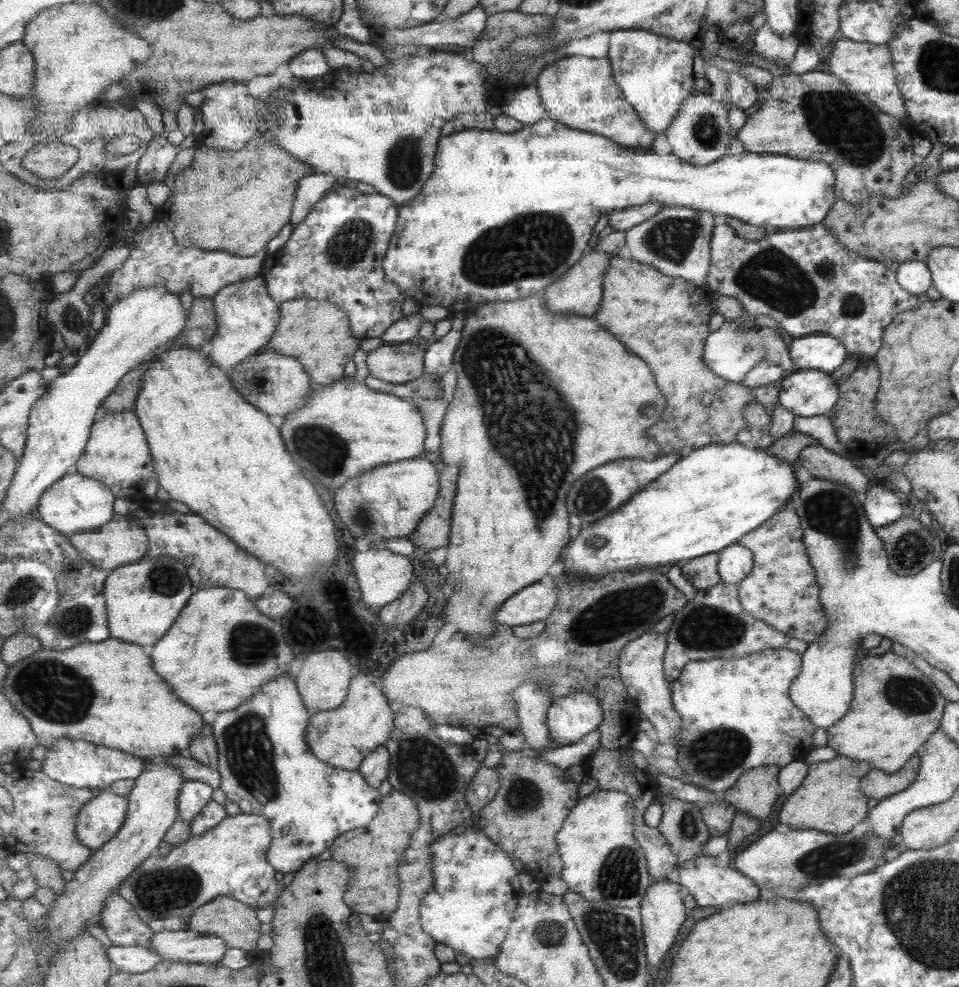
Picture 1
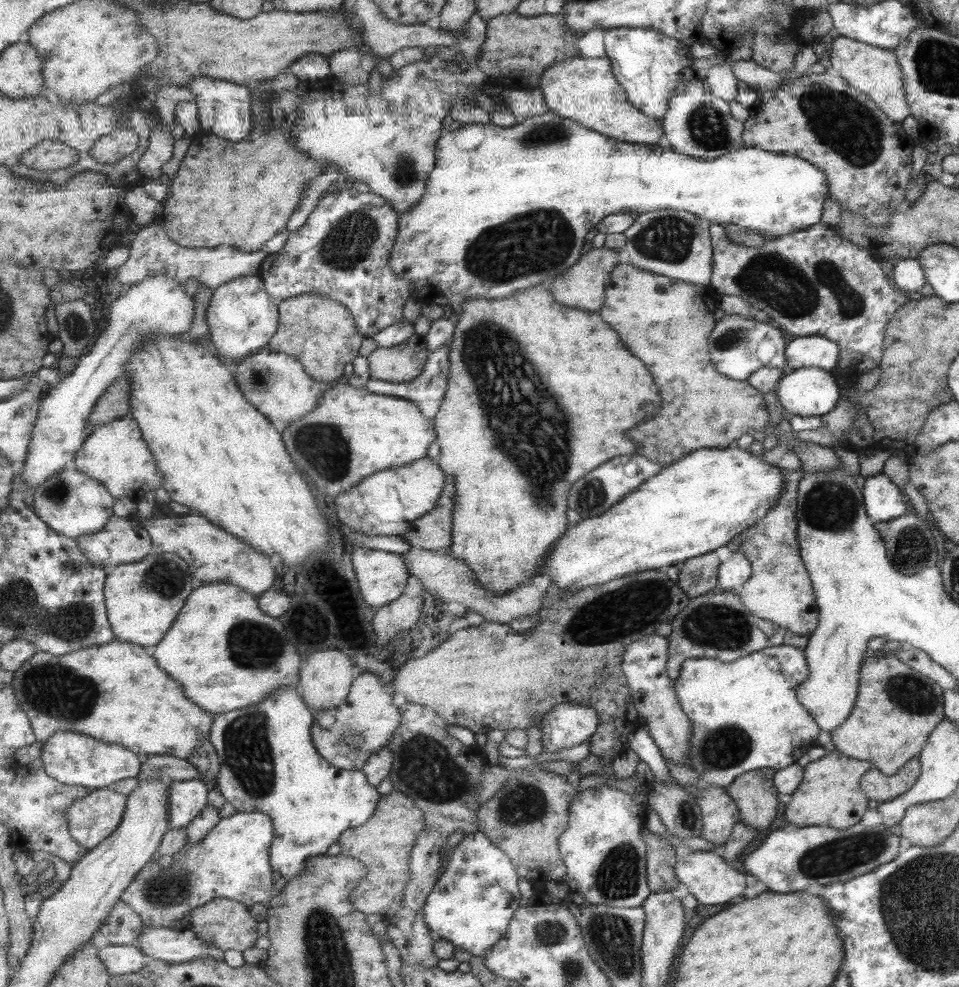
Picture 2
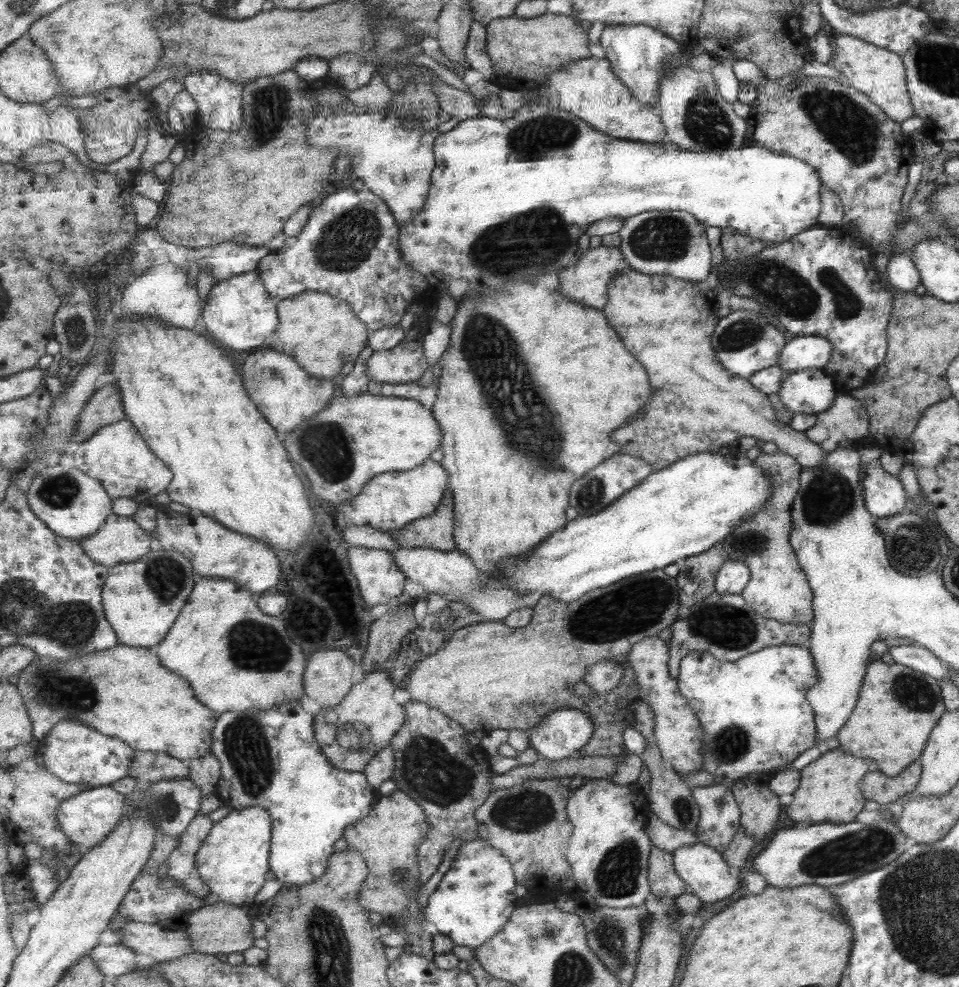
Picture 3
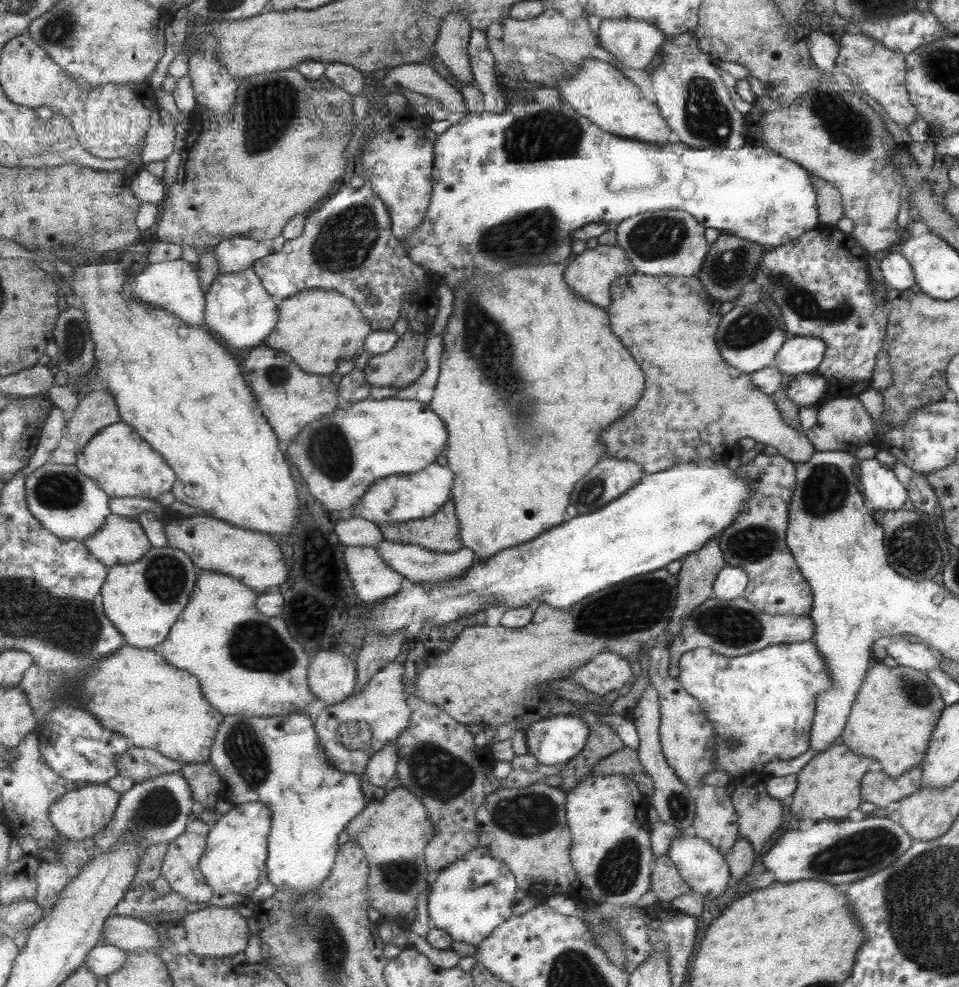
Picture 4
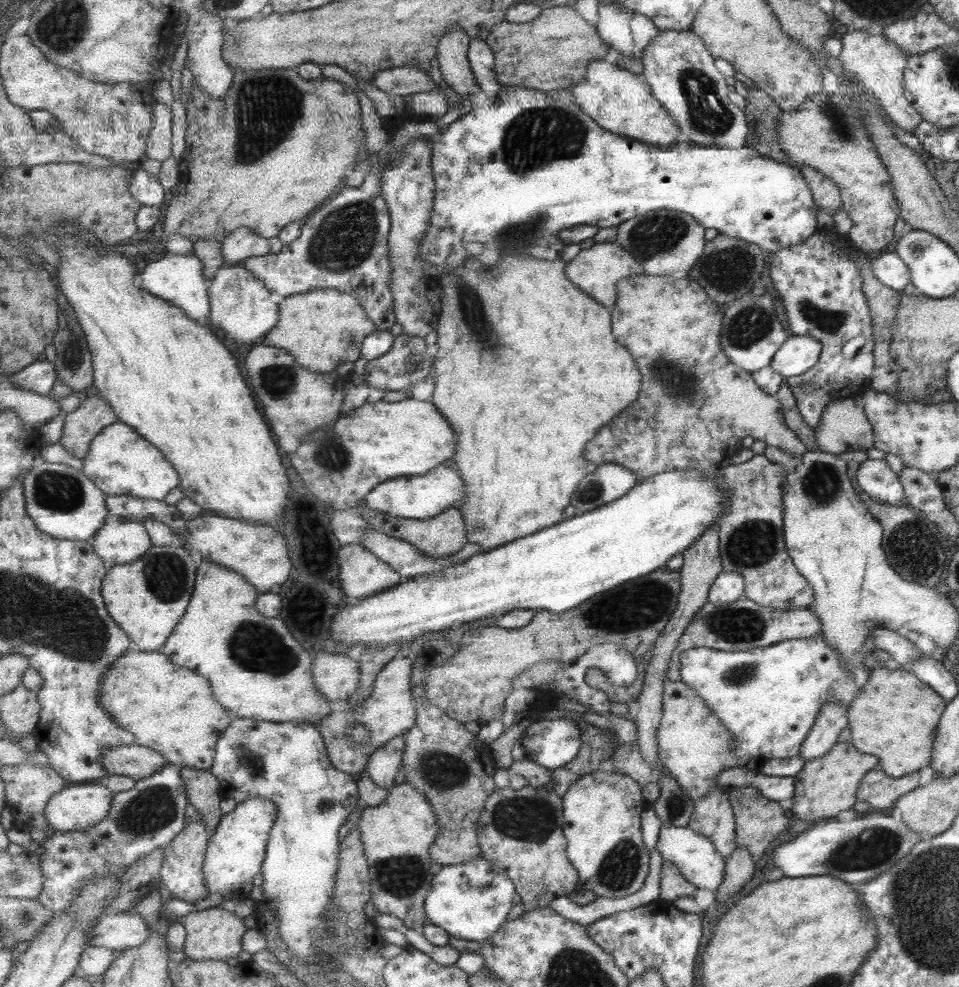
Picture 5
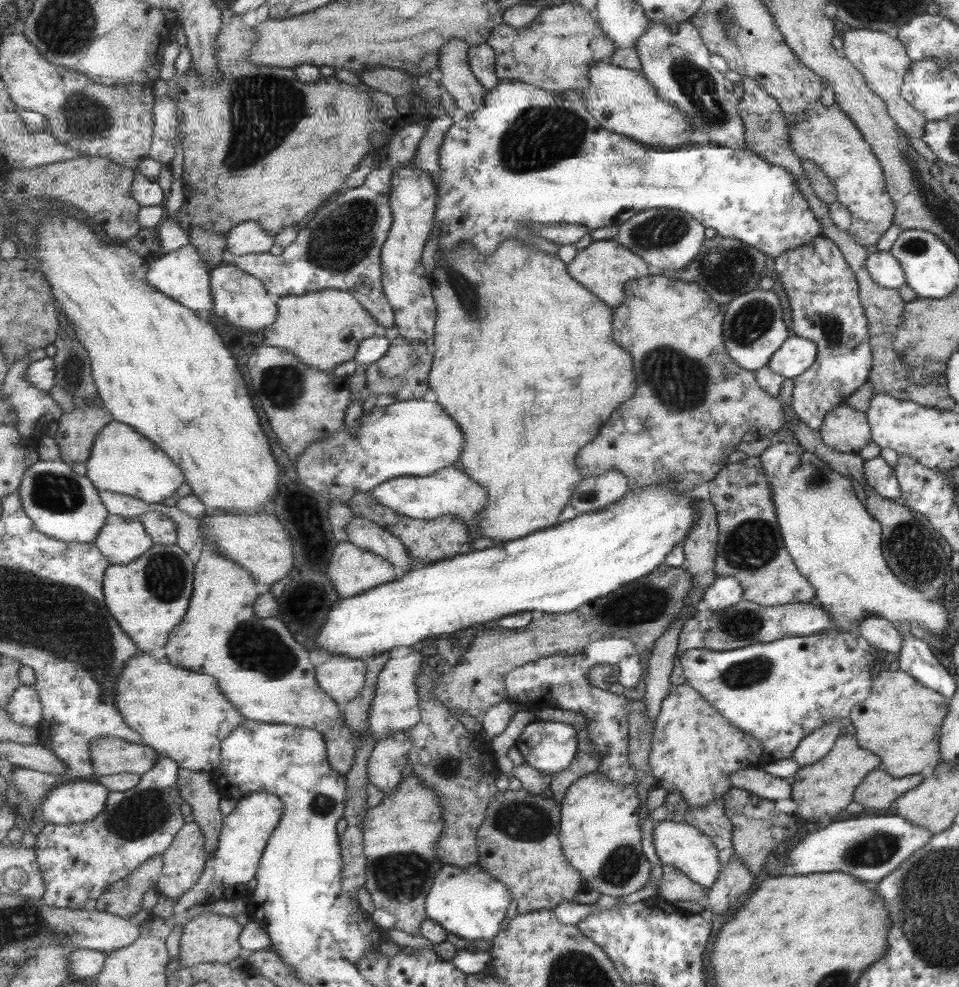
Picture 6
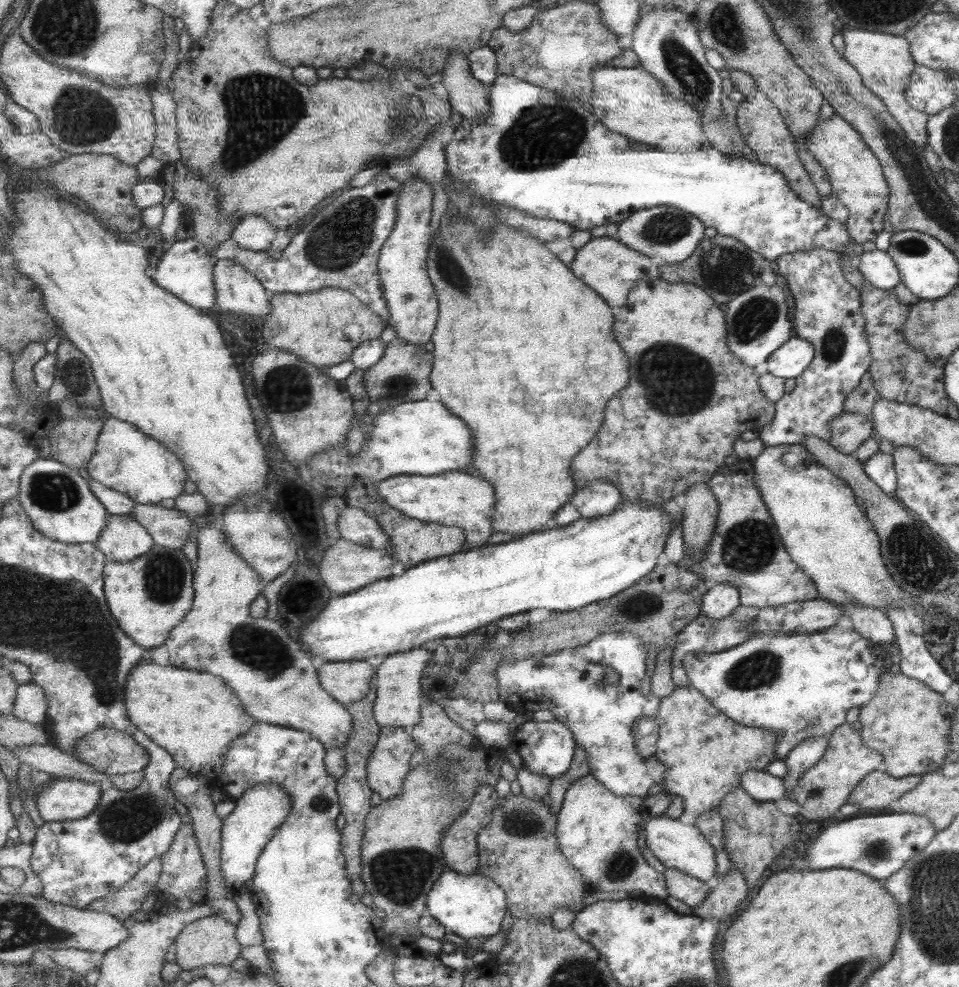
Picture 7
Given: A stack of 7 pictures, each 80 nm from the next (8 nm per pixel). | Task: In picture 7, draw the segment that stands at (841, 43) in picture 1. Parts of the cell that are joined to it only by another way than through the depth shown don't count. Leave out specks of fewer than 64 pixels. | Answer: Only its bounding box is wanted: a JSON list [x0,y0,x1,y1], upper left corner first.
[841,30,929,150]

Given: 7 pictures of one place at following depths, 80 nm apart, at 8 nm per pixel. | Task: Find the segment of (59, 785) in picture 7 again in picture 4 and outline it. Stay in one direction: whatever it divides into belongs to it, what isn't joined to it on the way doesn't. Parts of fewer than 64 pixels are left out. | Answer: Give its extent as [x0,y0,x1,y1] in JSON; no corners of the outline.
[50,783,122,839]

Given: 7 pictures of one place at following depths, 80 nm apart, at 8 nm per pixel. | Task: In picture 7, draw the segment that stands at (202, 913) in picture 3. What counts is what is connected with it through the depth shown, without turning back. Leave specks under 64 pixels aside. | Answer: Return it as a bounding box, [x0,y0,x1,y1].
[176,914,242,971]

